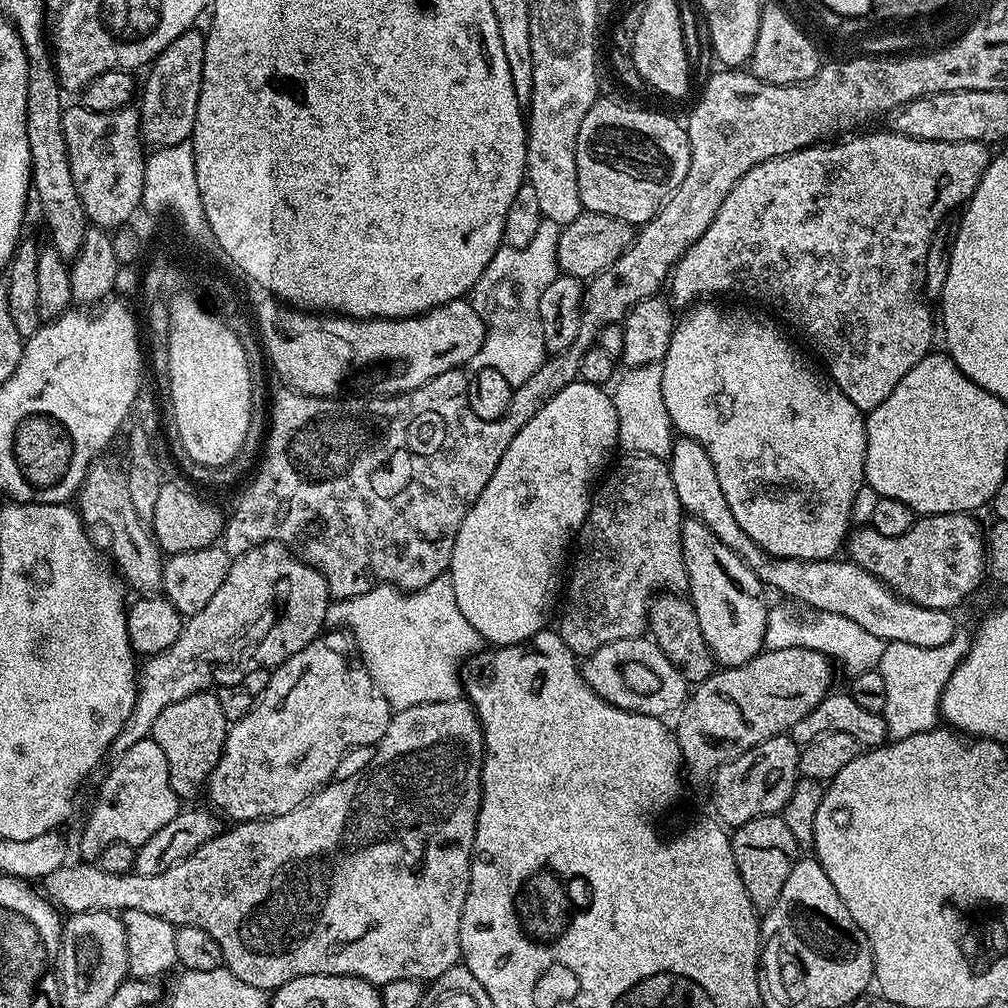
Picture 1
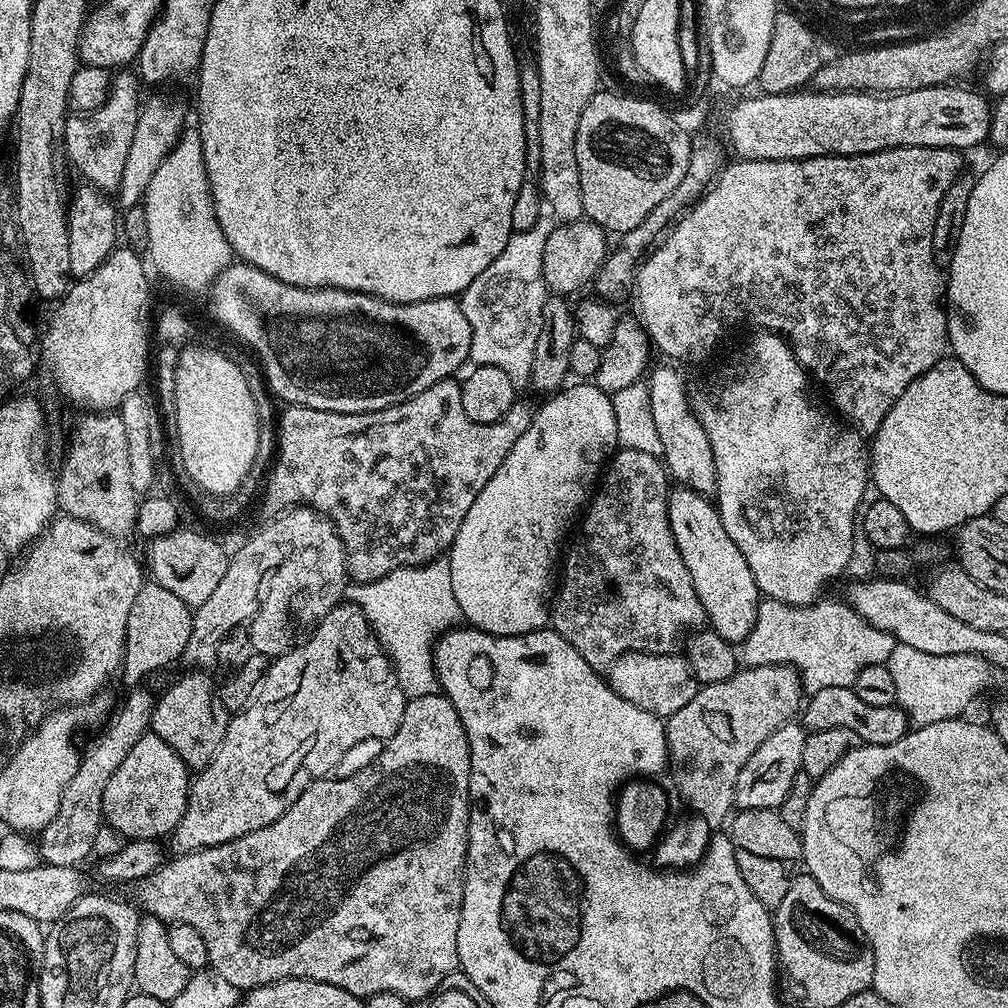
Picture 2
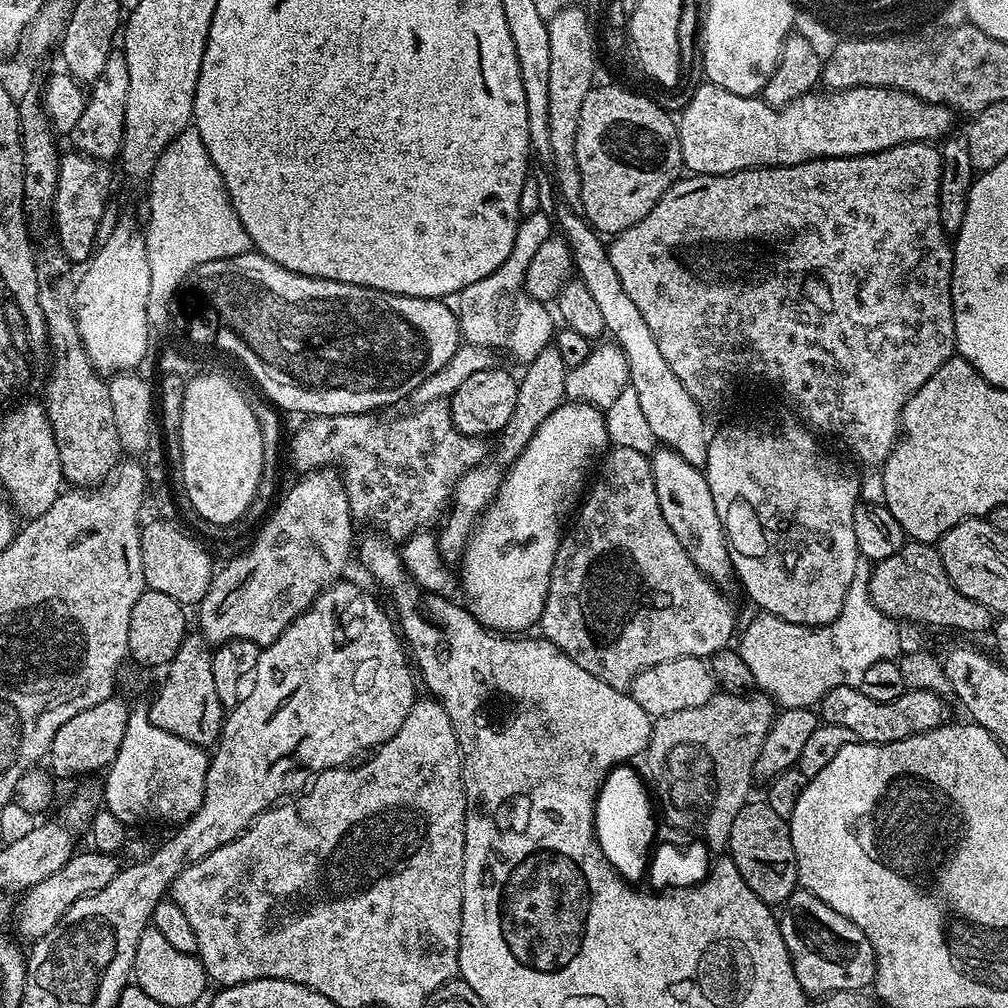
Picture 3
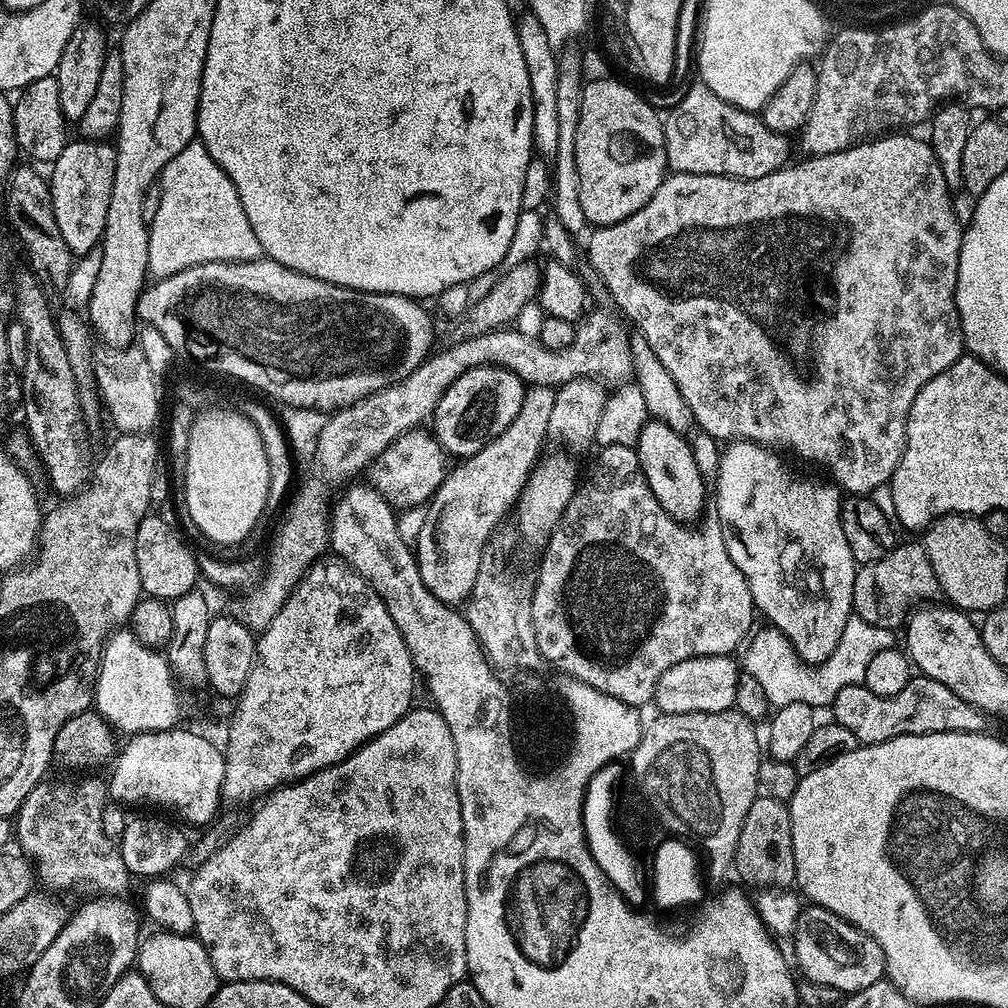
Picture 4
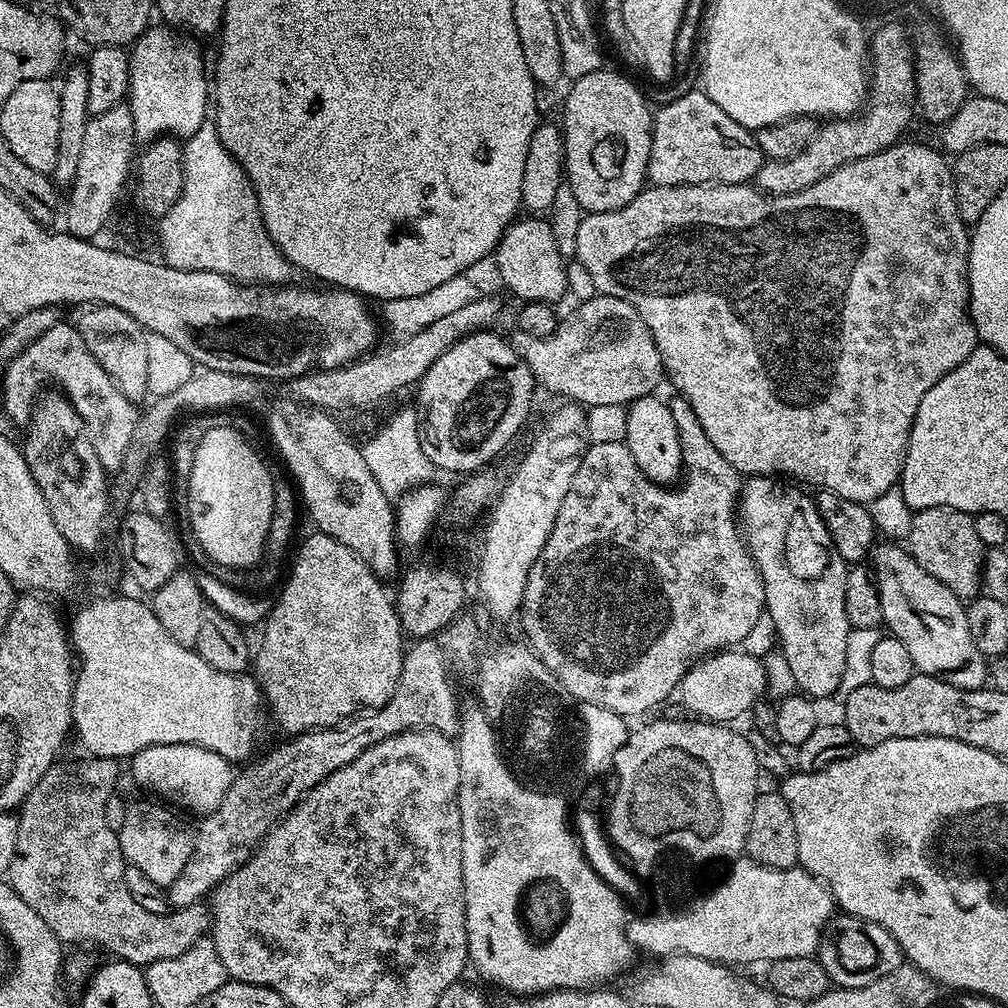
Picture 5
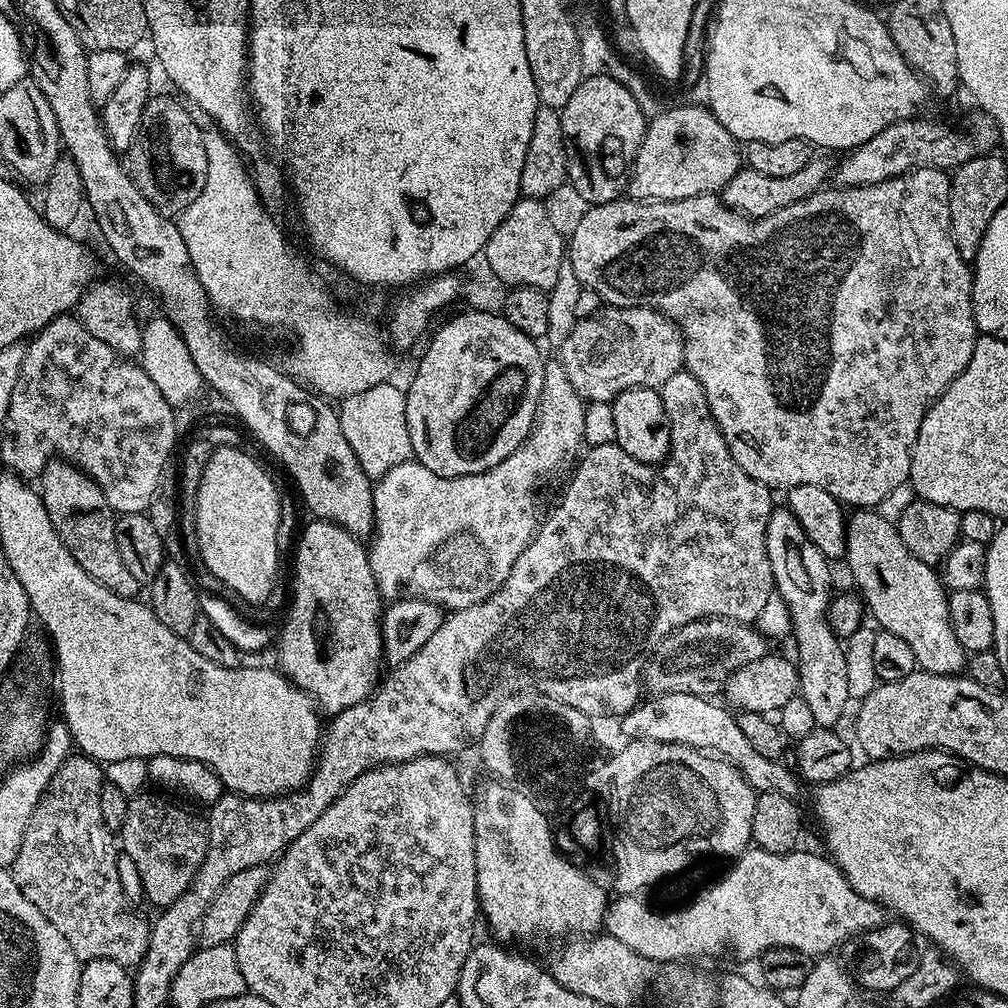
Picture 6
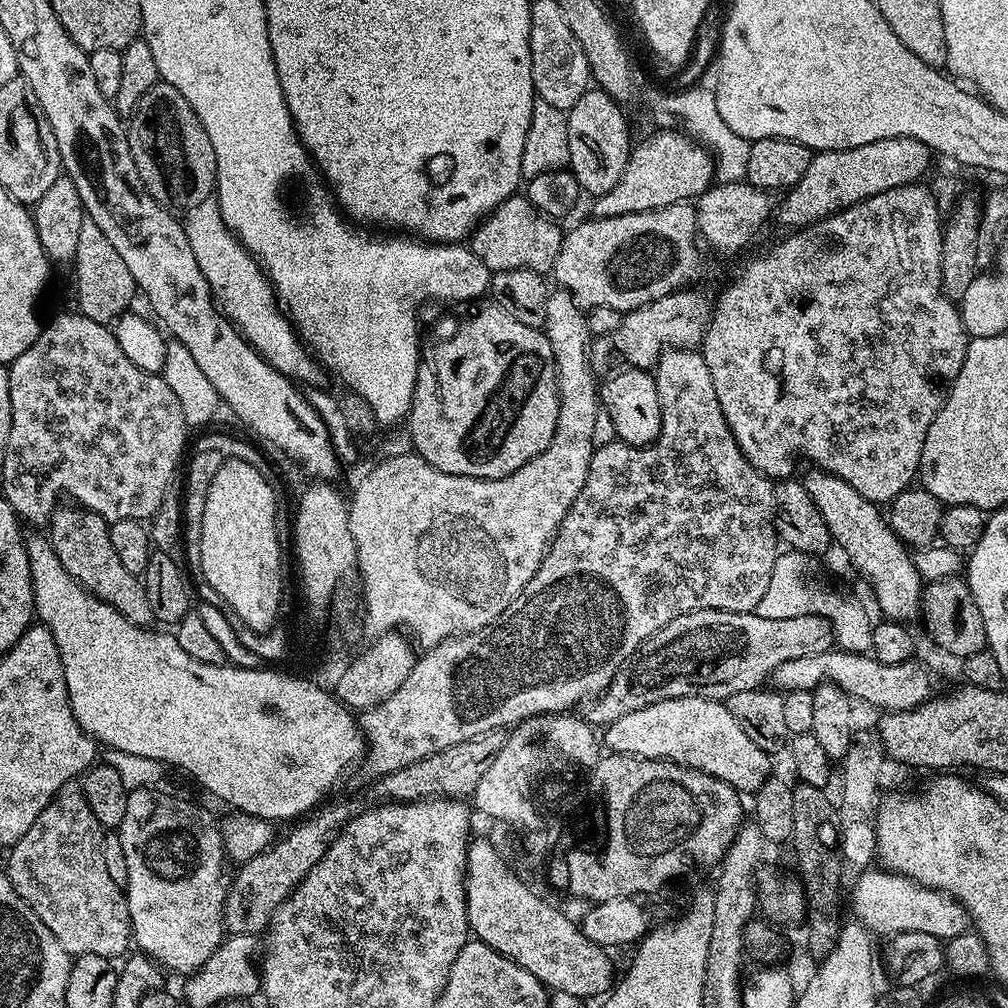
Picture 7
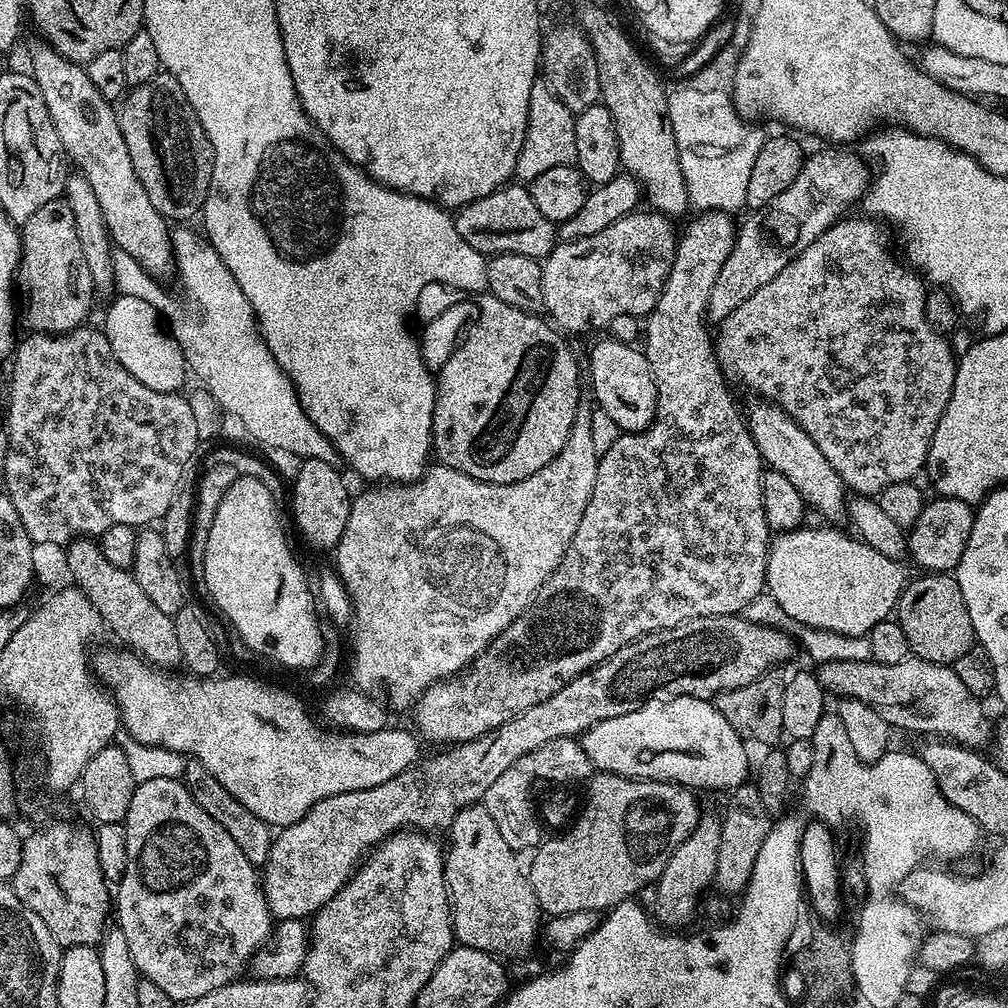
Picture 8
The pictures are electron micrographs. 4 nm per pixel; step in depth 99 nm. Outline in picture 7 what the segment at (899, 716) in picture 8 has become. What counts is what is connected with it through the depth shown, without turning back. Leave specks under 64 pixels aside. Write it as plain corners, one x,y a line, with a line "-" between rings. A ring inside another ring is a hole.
829,650
810,658
782,662
782,666
774,669
770,677
771,687
781,693
794,690
811,692
825,681
836,684
849,698
856,699
857,696
862,703
873,704
884,712
916,708
932,699
938,692
935,674
920,661
920,658
897,664
883,664
875,660
871,654
843,650

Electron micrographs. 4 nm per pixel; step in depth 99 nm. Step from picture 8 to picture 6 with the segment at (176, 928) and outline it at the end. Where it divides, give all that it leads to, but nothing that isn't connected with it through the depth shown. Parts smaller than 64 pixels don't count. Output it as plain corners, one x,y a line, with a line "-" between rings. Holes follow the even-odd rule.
141,794
129,799
126,822
120,827
118,840
122,845
122,851
130,854
130,858
134,858
134,866
138,866
138,878
142,878
145,901
149,905
152,903
166,906
174,902
174,898
178,898
178,894
182,894
186,886
190,886
194,874
202,866
208,849
208,825
203,815
195,816
194,813
163,800
168,799
163,795
160,795
161,797
148,795

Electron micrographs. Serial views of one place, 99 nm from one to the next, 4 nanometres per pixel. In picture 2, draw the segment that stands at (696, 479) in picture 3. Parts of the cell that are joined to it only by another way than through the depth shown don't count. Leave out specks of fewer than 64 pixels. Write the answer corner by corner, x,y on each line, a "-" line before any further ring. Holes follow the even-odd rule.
676,486
668,493
668,517
674,542
682,554
682,562
686,562
686,570
690,570
711,631
733,646
742,645
754,629
762,593
754,582
754,574
750,574
750,566
746,566
742,550
726,534
720,509
701,492

